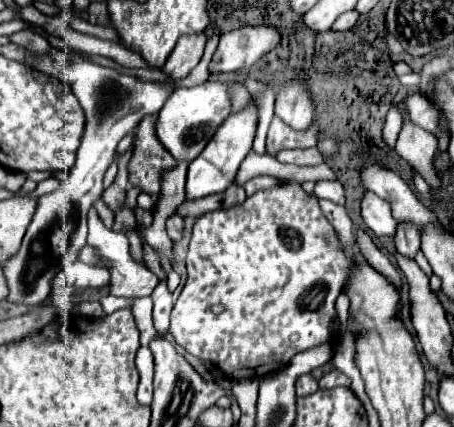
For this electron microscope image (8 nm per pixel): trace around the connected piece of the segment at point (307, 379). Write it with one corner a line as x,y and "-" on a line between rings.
305,374
297,380
297,396
309,396
313,392
317,392
317,380
311,374

